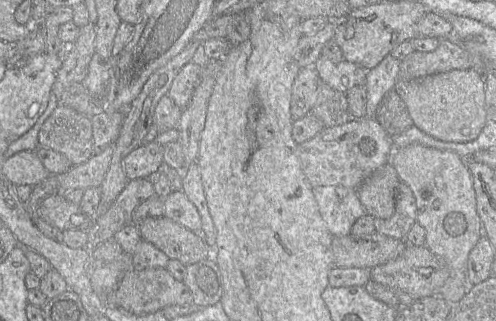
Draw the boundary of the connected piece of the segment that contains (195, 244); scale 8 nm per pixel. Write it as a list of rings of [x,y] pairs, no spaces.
[[[166,217],[146,218],[137,224],[141,240],[153,244],[185,266],[208,258],[208,245],[195,233]]]

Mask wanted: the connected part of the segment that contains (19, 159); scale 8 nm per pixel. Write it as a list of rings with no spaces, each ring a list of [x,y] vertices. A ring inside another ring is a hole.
[[[23,150],[4,159],[1,170],[11,184],[32,187],[50,175],[35,150]]]

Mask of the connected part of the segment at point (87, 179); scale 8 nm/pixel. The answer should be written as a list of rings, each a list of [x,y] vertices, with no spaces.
[[[111,143],[100,154],[59,174],[59,193],[56,194],[63,196],[73,189],[99,188],[109,168],[114,144]]]

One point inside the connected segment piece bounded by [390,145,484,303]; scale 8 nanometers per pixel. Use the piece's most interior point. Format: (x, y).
(440, 180)

